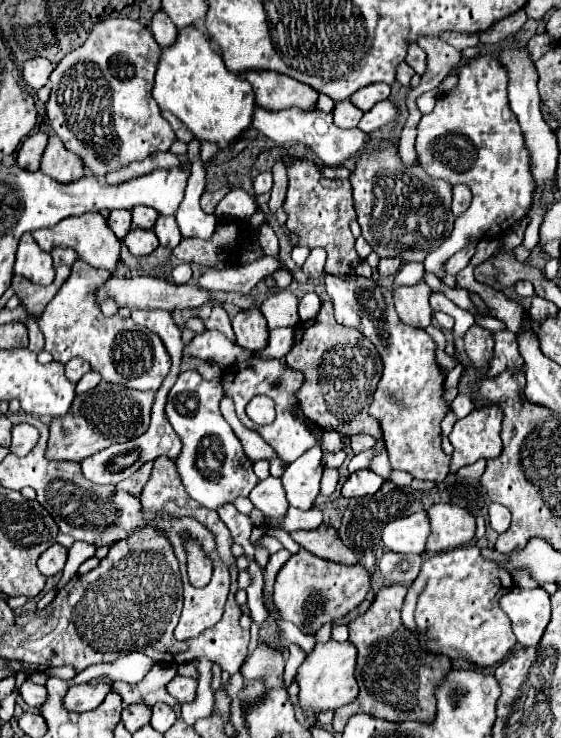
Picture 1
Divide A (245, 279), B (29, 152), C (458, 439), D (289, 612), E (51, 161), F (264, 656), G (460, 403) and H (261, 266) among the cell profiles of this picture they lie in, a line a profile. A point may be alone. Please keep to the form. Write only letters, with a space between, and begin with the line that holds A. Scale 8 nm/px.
A H
B
C
D
E
F
G

